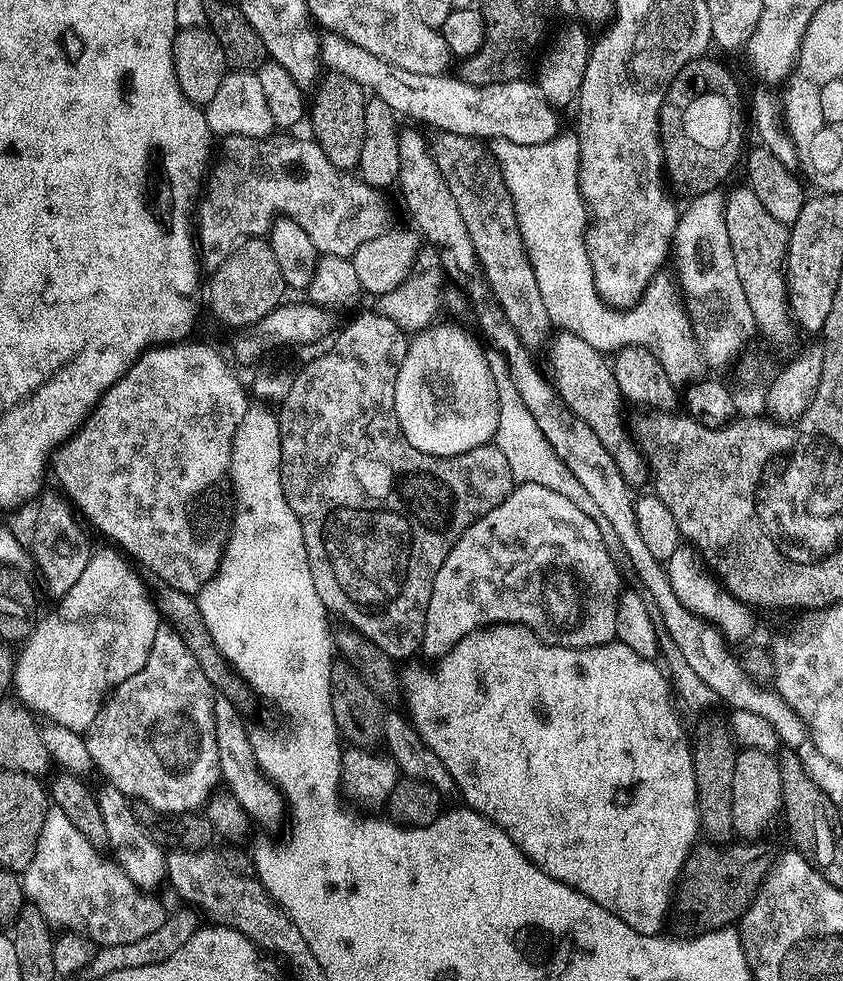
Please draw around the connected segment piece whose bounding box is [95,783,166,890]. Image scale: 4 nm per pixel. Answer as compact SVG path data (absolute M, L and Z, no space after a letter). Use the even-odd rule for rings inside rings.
M105 783L104 788L95 789L98 810L102 812L103 825L106 826L106 848L116 865L124 871L126 878L145 890L156 890L166 880L166 852L151 834L138 822L132 809L133 801L113 784Z

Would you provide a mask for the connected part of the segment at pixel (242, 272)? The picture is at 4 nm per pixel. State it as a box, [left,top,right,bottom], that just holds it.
[207,238,286,330]

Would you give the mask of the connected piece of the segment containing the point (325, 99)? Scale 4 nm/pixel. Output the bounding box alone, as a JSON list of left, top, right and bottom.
[311,74,366,170]

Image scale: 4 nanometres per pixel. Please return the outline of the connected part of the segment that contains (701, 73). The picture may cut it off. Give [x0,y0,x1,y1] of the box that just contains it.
[660,58,746,194]

